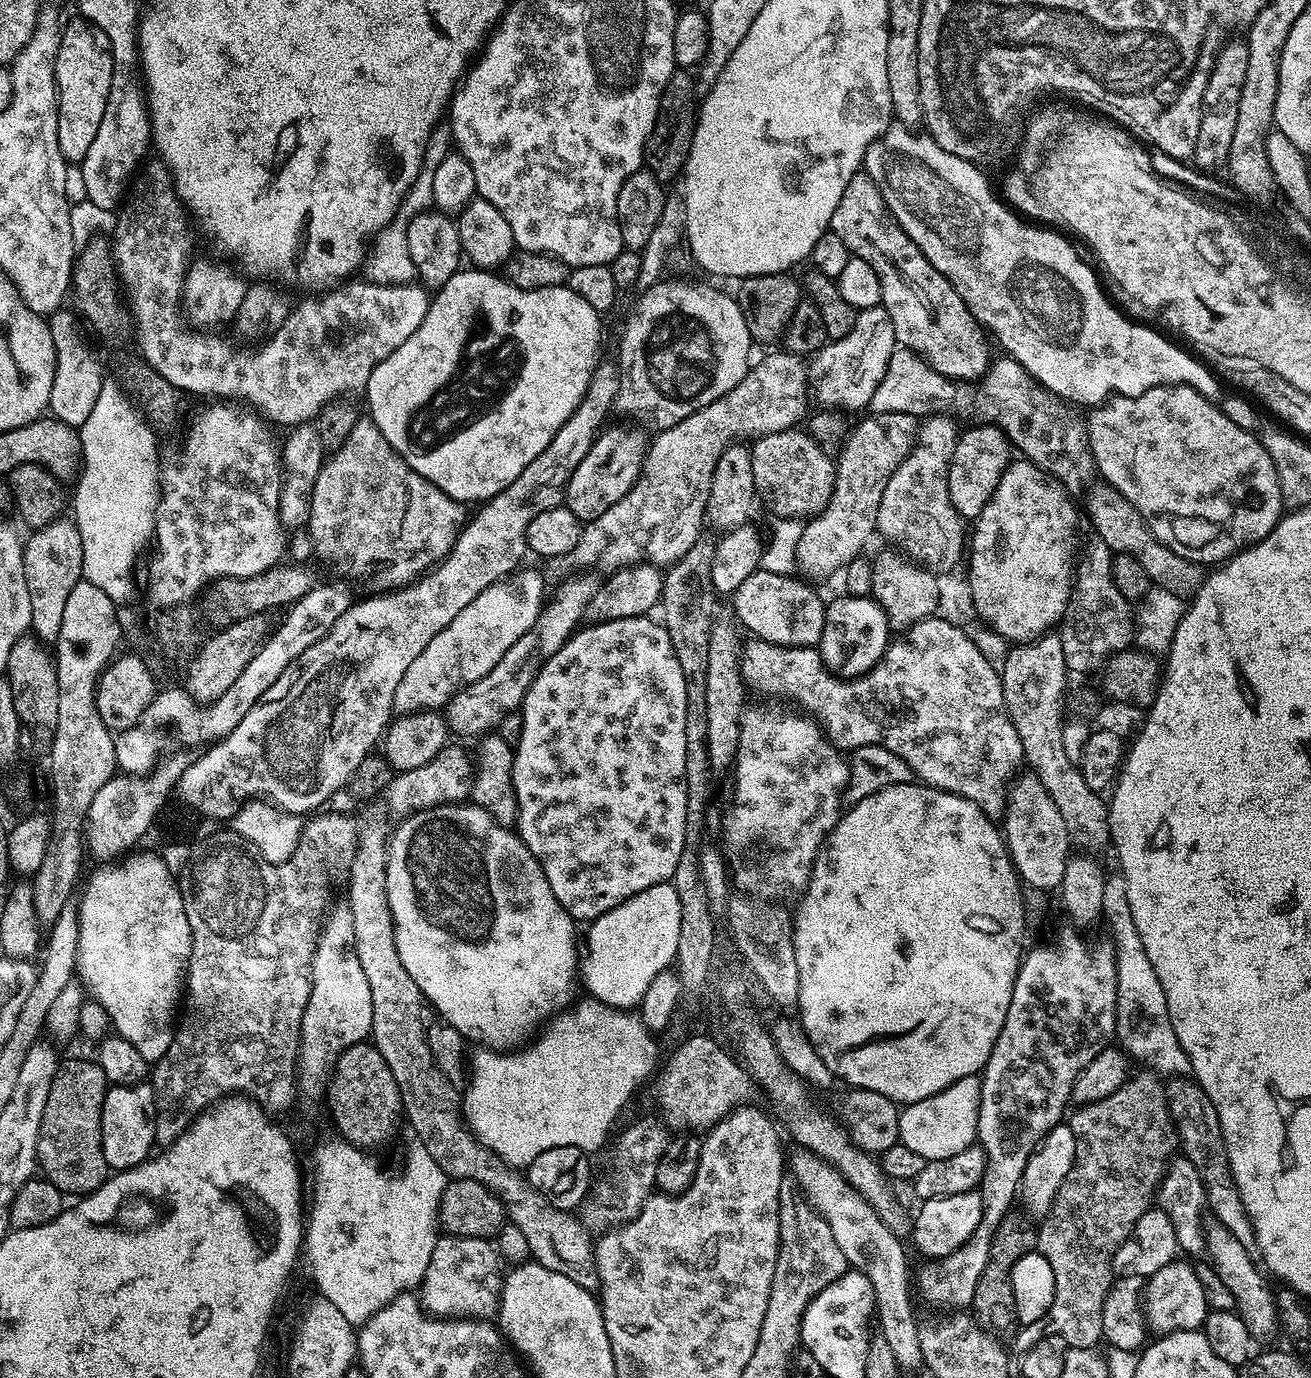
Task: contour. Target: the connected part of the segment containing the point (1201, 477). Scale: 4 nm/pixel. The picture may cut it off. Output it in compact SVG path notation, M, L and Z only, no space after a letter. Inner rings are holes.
M1163 384L1157 388L1146 390L1137 396L1118 396L1095 405L1088 416L1088 444L1096 455L1096 468L1101 472L1103 479L1113 484L1124 497L1144 516L1148 522L1148 528L1152 533L1174 550L1176 554L1201 566L1220 566L1232 559L1238 552L1243 552L1250 545L1256 544L1262 538L1266 538L1280 521L1285 511L1282 490L1279 489L1279 478L1274 462L1270 454L1264 448L1263 439L1256 432L1242 430L1235 422L1230 422L1226 414L1221 410L1219 403L1202 398L1198 390L1194 390L1185 384Z

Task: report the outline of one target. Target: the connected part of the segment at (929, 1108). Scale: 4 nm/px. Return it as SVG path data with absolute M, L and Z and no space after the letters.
M967 1075L960 1078L947 1087L946 1090L939 1091L938 1094L931 1095L930 1098L920 1099L901 1109L899 1118L899 1143L916 1151L927 1161L937 1161L943 1158L950 1158L951 1155L958 1154L959 1151L966 1150L974 1144L977 1134L978 1109L981 1106L981 1082L979 1075Z

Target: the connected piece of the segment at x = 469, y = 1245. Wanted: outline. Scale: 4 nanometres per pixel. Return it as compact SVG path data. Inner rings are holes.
M444 1234L437 1239L434 1254L430 1254L430 1266L426 1266L424 1280L418 1289L418 1299L429 1317L488 1322L499 1313L502 1271L500 1272L500 1260L490 1245L488 1240L480 1240L476 1236Z

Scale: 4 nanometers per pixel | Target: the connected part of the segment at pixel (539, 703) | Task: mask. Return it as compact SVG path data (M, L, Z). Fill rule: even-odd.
M647 615L619 618L618 621L602 622L601 624L589 623L586 627L583 627L586 629L583 630L582 628L575 631L561 649L553 657L545 661L540 669L537 670L537 676L534 678L533 684L525 695L522 705L524 721L522 722L521 738L519 743L514 746L512 753L512 781L514 782L516 797L518 798L518 808L520 810L517 820L518 835L530 850L530 854L534 854L534 858L542 866L542 870L546 874L546 882L550 882L550 890L554 890L554 898L558 898L558 902L571 914L573 920L577 922L597 920L602 914L614 910L614 906L626 902L626 898L638 894L650 886L669 883L674 870L678 870L678 858L682 858L682 846L686 842L686 678L682 678L682 666L678 663L678 657L674 655L674 646L670 646L670 634L664 628L663 623L656 621L655 624L650 619L652 618L649 618ZM619 812L620 828L614 829L613 832L608 832L612 828L612 816L618 815Z

